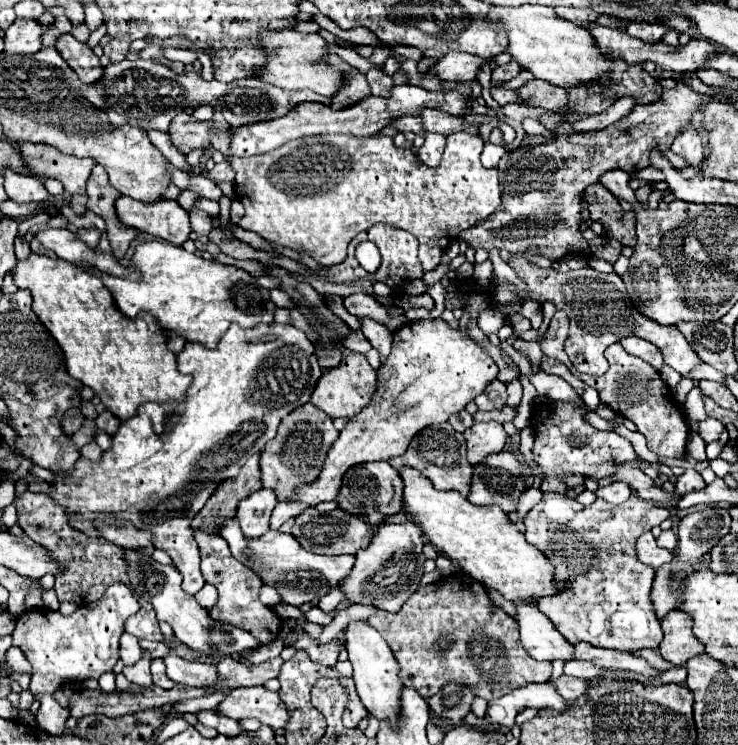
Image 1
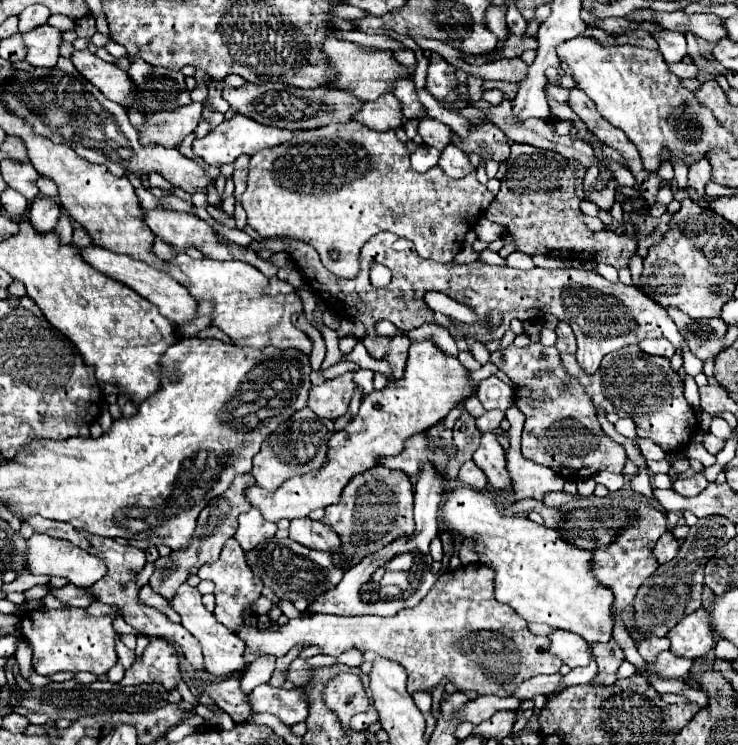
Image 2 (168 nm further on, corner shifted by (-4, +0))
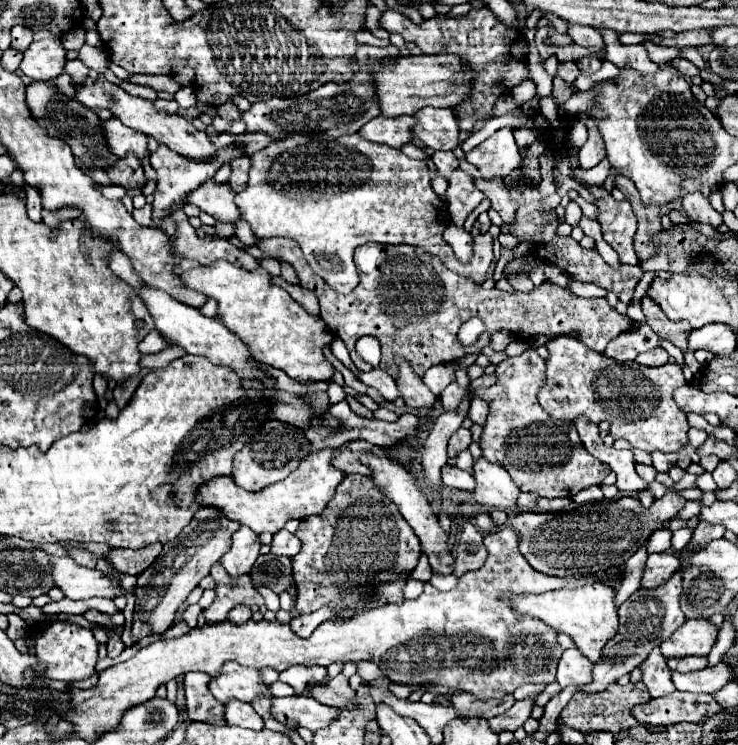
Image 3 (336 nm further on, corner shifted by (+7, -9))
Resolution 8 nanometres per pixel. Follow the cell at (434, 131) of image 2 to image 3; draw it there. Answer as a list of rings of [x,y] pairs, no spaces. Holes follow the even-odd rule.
[[[435,151],[431,159],[433,159],[439,175],[441,175],[445,181],[449,181],[451,171],[455,171],[455,169],[459,167],[459,161],[455,159],[455,155],[453,155],[451,151]]]

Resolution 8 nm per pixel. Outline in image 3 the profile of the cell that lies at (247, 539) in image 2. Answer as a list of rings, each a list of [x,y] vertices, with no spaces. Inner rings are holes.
[[[241,527],[233,535],[231,549],[221,557],[221,565],[229,575],[249,575],[259,557],[259,539],[249,527]]]

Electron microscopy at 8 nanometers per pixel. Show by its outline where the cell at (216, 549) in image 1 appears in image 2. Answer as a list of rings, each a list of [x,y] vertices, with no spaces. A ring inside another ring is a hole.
[[[230,538],[226,544],[224,544],[224,550],[220,554],[220,558],[212,564],[204,564],[200,570],[198,570],[198,576],[204,578],[204,580],[212,580],[216,584],[216,610],[214,610],[214,616],[228,628],[236,634],[236,630],[240,626],[244,626],[244,612],[248,612],[252,608],[252,604],[260,598],[260,592],[262,592],[262,582],[258,576],[252,574],[252,570],[248,568],[246,560],[244,560],[244,550],[240,548],[240,544],[236,542],[236,538]]]

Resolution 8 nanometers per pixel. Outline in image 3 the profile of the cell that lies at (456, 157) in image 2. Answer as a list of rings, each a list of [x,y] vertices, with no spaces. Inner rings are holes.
[[[455,169],[447,189],[447,207],[451,213],[451,221],[457,227],[463,227],[469,213],[485,199],[485,195],[477,189],[475,179],[465,175],[461,169]]]

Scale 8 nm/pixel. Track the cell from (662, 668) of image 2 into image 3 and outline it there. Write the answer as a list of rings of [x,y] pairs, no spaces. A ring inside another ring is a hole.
[[[681,657],[681,659],[669,659],[667,665],[671,671],[679,671],[679,673],[689,673],[689,671],[697,671],[697,669],[705,669],[707,667],[707,657]]]

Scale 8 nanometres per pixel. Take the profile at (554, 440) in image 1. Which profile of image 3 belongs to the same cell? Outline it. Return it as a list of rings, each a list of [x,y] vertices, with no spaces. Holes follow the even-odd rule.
[[[535,349],[525,351],[519,357],[509,357],[503,363],[497,365],[497,377],[499,381],[493,387],[487,389],[475,389],[473,395],[489,403],[489,415],[487,423],[483,427],[481,435],[481,449],[483,457],[505,467],[511,475],[511,479],[517,483],[517,487],[523,493],[535,493],[539,497],[575,497],[581,489],[591,485],[601,485],[601,481],[611,473],[609,465],[599,463],[585,451],[585,447],[579,443],[577,431],[573,423],[565,423],[561,419],[549,417],[543,407],[537,401],[537,391],[541,389],[541,383],[545,383],[545,361],[537,355]]]

